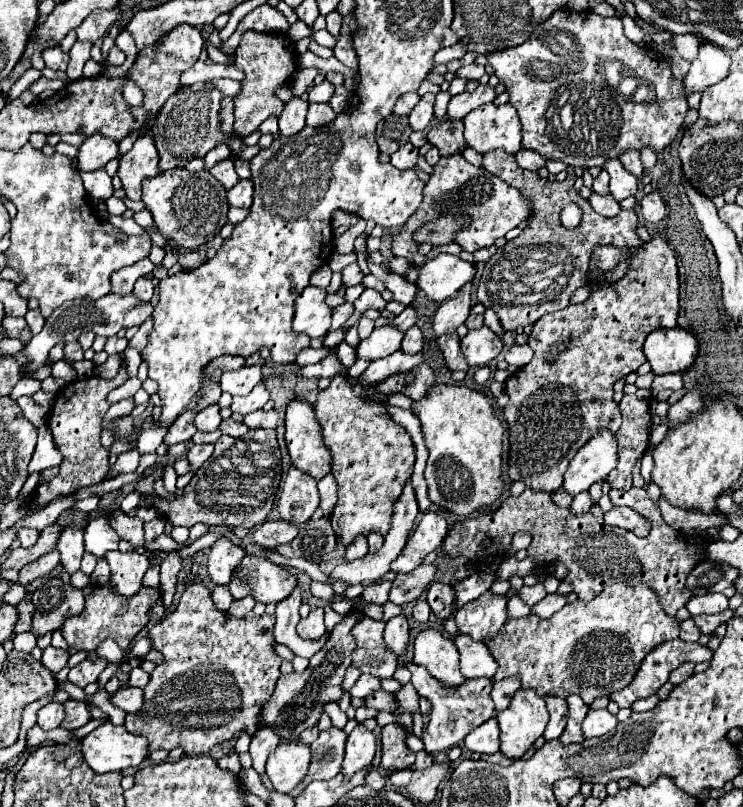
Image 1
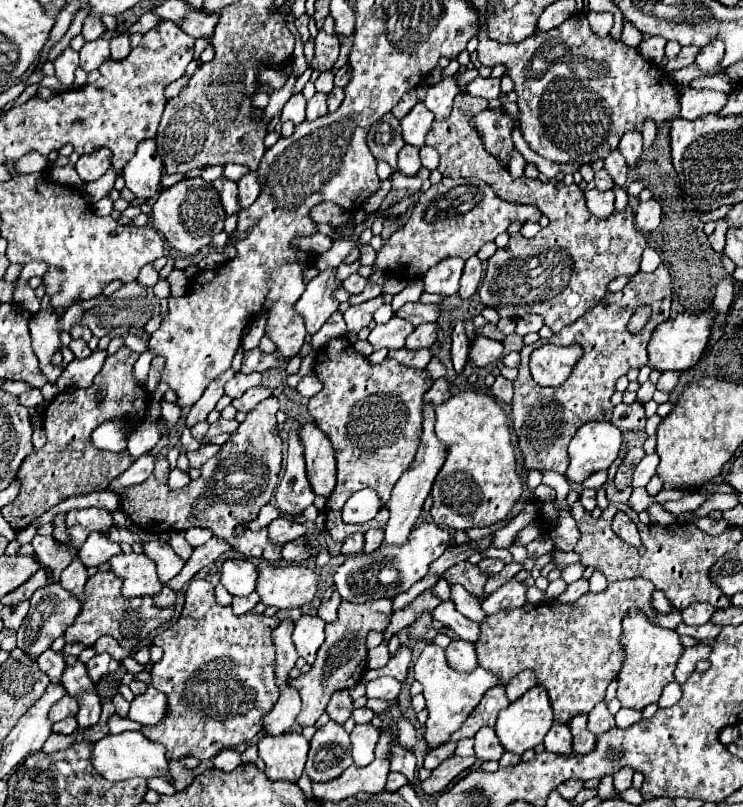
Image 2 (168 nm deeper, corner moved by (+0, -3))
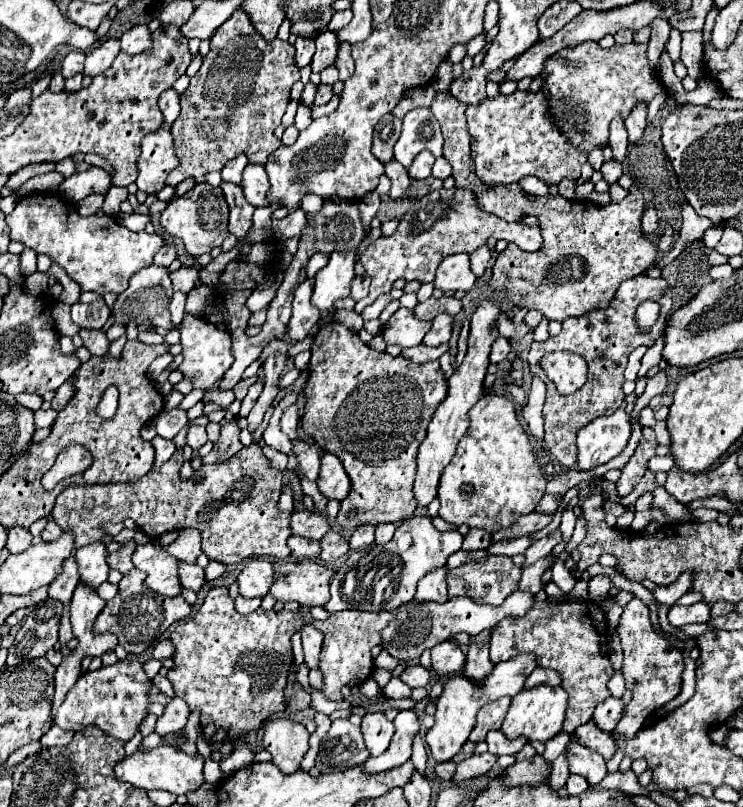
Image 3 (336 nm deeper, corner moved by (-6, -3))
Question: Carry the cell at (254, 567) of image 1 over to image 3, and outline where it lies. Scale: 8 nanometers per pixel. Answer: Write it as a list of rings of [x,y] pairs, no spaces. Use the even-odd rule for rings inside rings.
[[[276,561],[276,581],[270,589],[278,601],[298,601],[304,607],[324,605],[330,599],[330,581],[334,571],[316,561]]]

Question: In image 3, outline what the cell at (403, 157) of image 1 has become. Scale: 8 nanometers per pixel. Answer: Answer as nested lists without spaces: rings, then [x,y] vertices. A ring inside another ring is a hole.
[[[420,151],[416,159],[412,161],[408,173],[412,179],[428,179],[432,177],[432,165],[434,165],[434,155],[430,151]]]

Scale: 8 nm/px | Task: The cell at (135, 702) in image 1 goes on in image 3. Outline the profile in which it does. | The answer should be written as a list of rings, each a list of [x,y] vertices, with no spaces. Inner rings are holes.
[[[174,697],[170,705],[166,705],[166,711],[162,717],[158,717],[158,723],[156,723],[156,733],[158,735],[170,735],[170,733],[178,733],[186,727],[186,721],[188,721],[188,715],[190,715],[190,707],[188,703],[184,703],[184,699],[180,697]]]

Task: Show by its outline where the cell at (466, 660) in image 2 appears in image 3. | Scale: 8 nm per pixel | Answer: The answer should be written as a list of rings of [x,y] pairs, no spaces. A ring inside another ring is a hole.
[[[444,641],[432,647],[432,669],[438,673],[438,677],[460,673],[464,667],[464,661],[466,661],[466,655],[454,641]]]

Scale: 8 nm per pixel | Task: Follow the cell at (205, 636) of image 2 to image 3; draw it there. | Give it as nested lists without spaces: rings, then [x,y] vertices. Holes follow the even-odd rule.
[[[214,587],[204,599],[200,611],[188,621],[180,623],[172,633],[170,641],[176,647],[174,667],[168,673],[178,697],[190,707],[200,707],[200,727],[208,741],[236,741],[248,731],[258,731],[272,717],[284,713],[284,687],[288,681],[288,667],[292,665],[292,643],[290,637],[304,627],[300,611],[264,611],[262,607],[250,615],[240,615],[234,609],[234,601],[228,595],[228,587]]]

